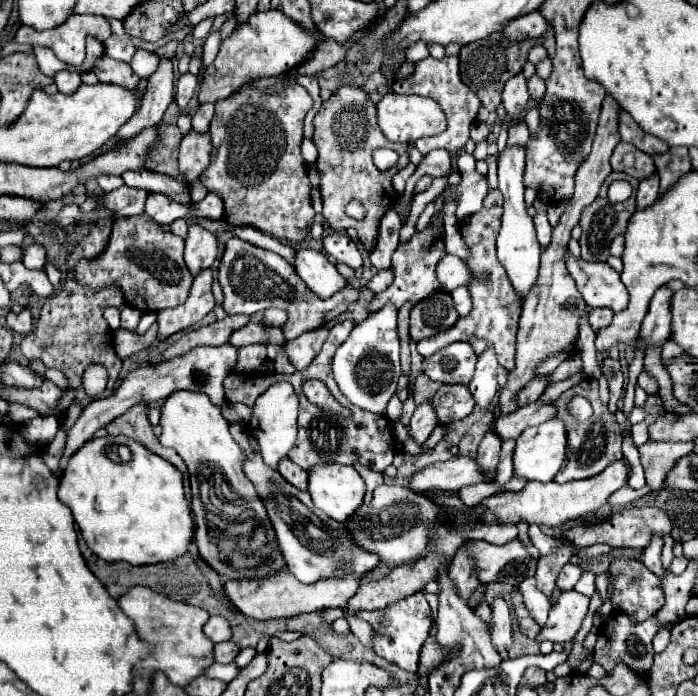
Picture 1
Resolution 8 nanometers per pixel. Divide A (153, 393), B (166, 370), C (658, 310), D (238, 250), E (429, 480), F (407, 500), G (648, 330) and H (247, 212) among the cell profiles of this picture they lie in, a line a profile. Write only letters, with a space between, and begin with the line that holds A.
A B
C G
D
E
F
H

